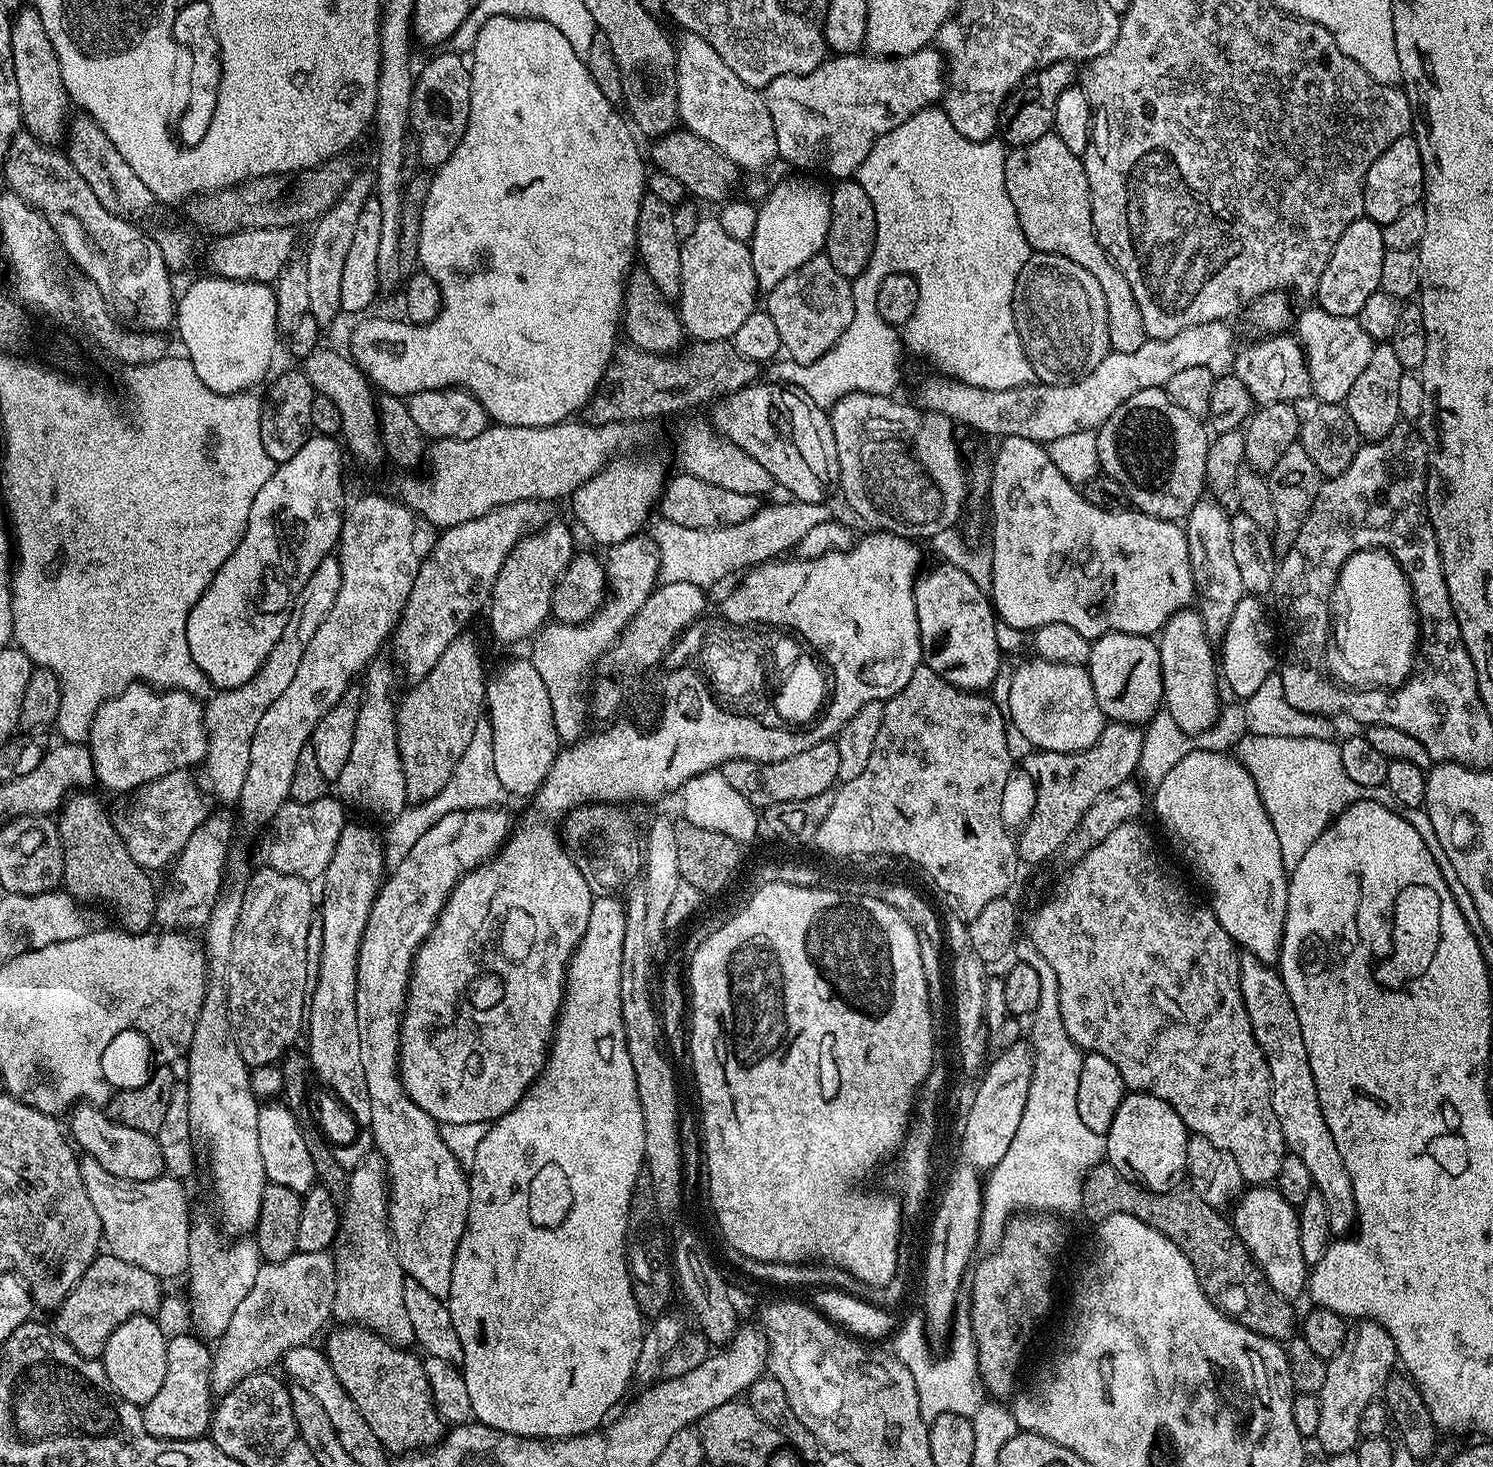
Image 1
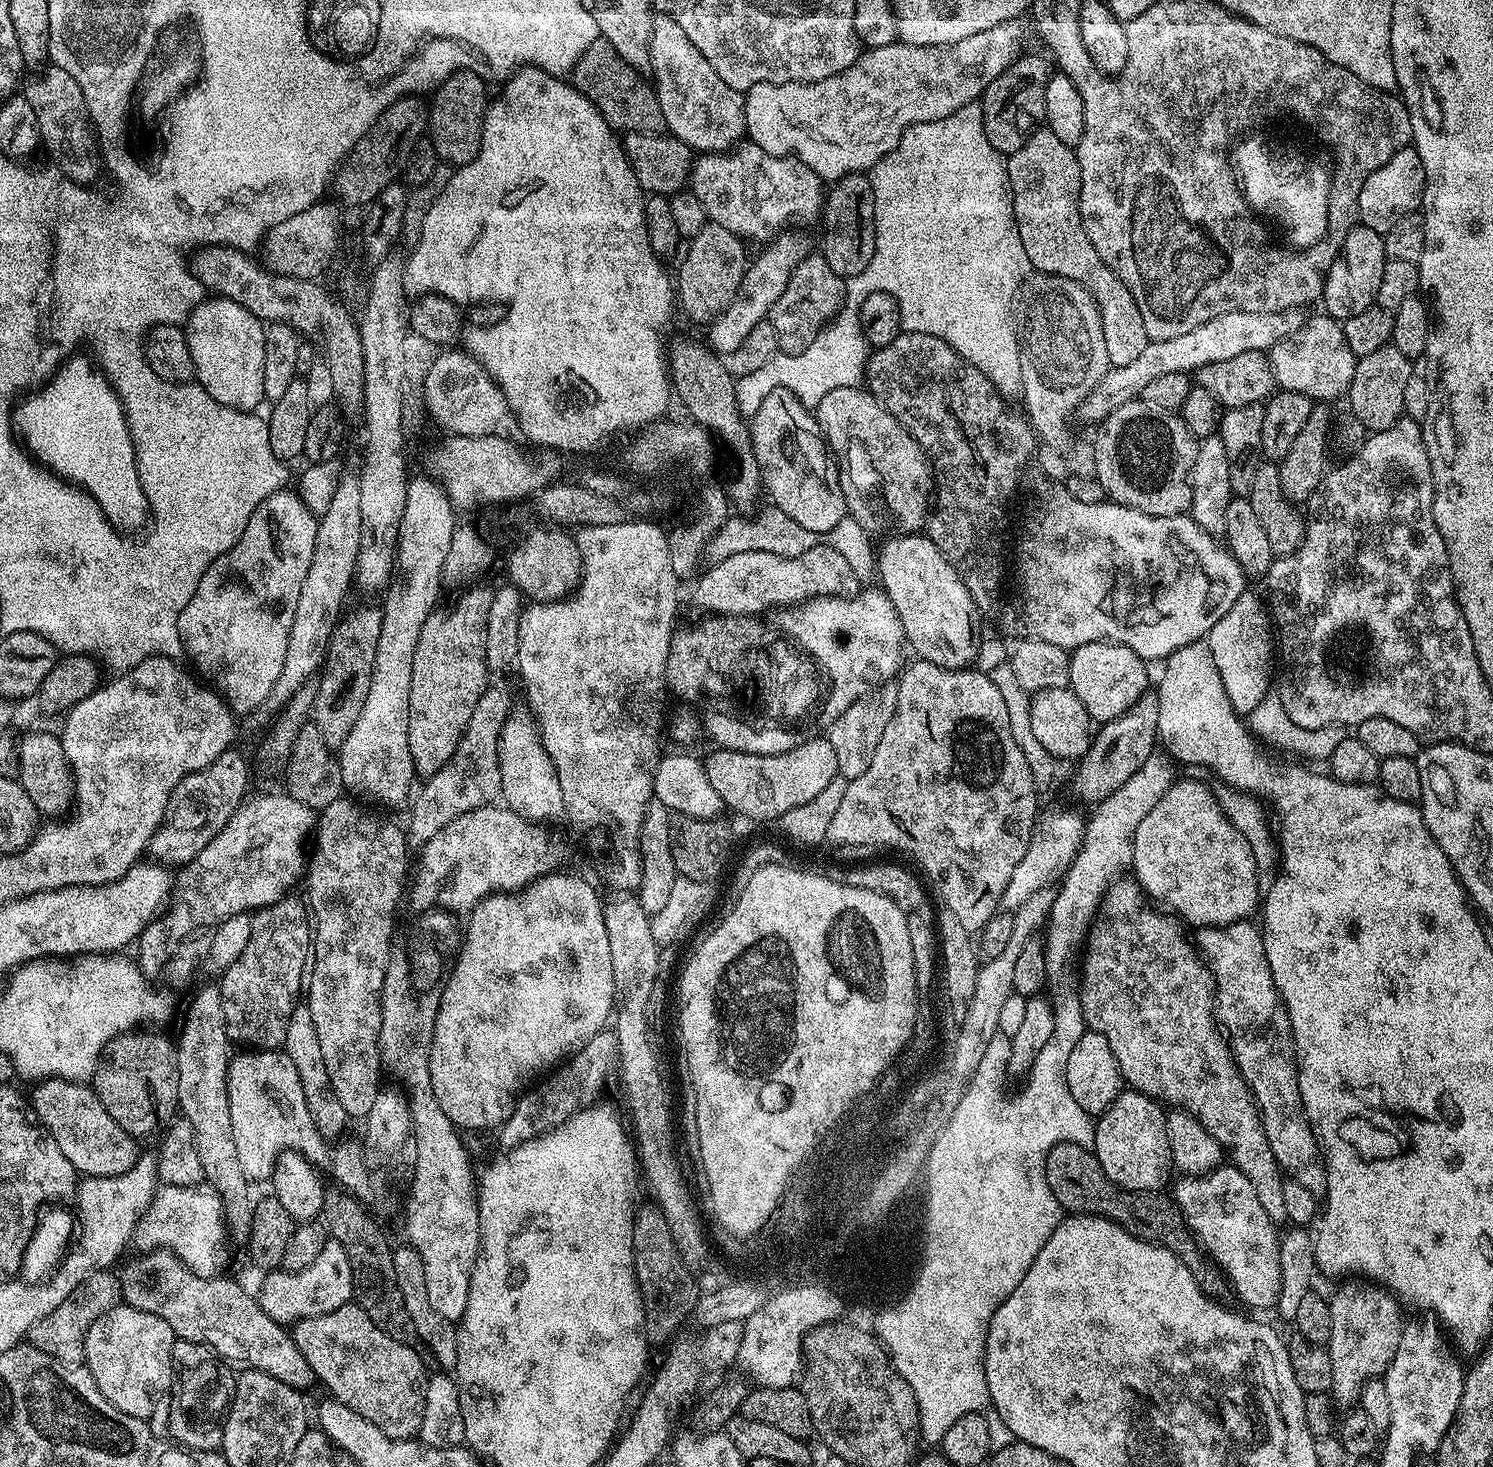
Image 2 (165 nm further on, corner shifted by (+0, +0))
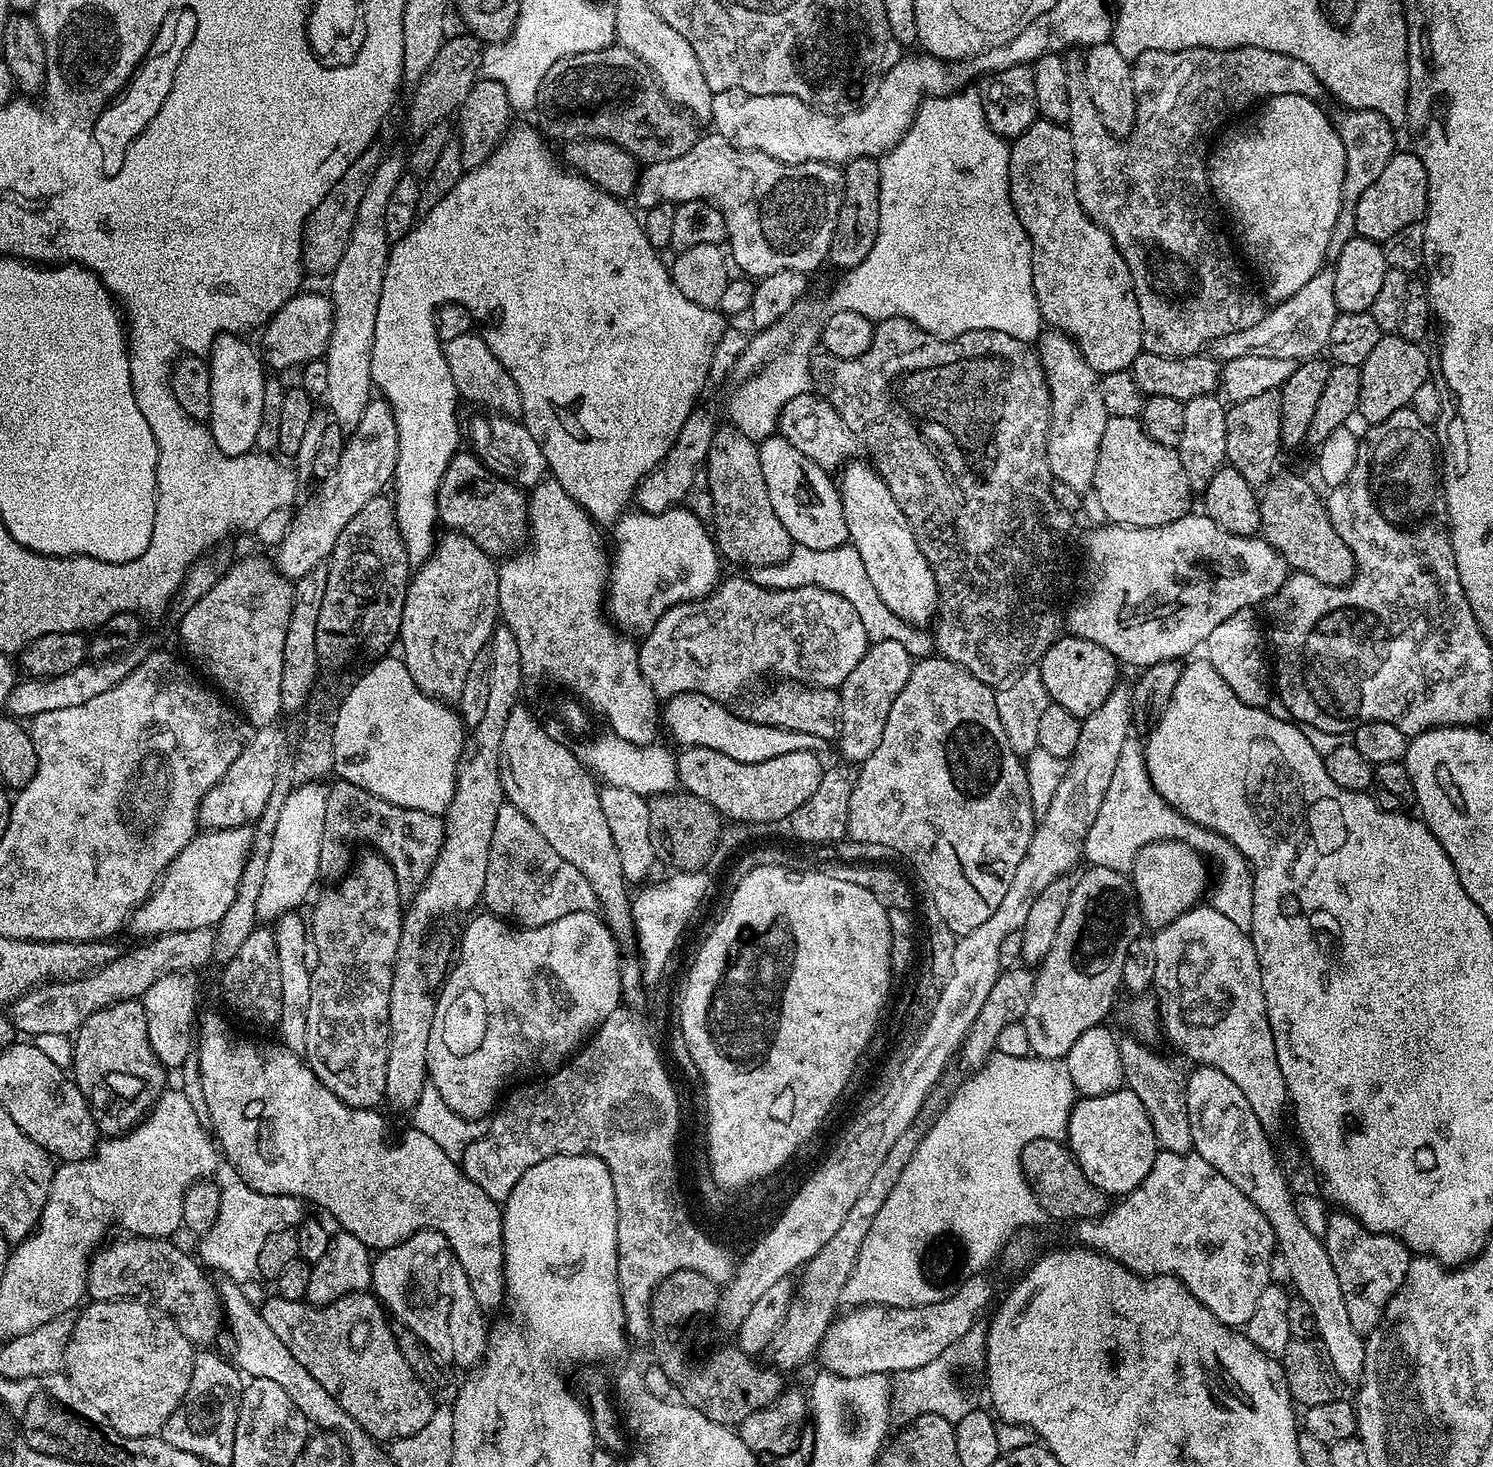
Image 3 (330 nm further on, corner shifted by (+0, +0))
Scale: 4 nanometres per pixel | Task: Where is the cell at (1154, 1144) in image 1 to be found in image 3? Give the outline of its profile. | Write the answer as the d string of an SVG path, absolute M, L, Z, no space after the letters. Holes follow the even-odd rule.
M1127 1086L1101 1096L1085 1096L1072 1105L1066 1137L1068 1149L1082 1166L1082 1174L1109 1198L1123 1198L1150 1174L1158 1151L1154 1126L1142 1098Z

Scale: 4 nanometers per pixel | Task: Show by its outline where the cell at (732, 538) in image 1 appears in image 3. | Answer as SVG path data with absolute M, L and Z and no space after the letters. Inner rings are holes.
M851 543L834 550L793 547L791 554L776 565L774 575L776 575L775 587L782 590L794 590L812 584L815 588L825 588L838 594L843 600L848 600L850 606L858 610L858 618L862 618L862 626L866 626L869 641L899 642L901 646L906 646L906 650L914 658L923 658L933 651L934 644L929 637L927 640L926 637L919 636L916 633L919 631L913 625L898 618L898 614L894 614L894 610L890 610L886 602L878 598L878 590L874 590L870 577L866 575L866 566L862 566L862 554L858 554L858 550L852 547Z

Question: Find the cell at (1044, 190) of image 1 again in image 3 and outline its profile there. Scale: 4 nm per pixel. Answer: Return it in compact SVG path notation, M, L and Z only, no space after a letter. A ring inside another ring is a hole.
M1037 118L1021 136L1011 141L1008 149L1008 193L1018 222L1022 222L1032 243L1032 285L1043 323L1071 336L1097 374L1129 371L1134 358L1144 351L1142 314L1138 310L1134 282L1108 231L1097 226L1078 202L1074 182L1074 146L1065 125Z

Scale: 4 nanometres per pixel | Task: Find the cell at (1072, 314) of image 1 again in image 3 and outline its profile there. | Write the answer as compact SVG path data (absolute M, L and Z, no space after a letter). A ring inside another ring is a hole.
M1059 330L1041 331L1040 337L1035 341L1034 351L1040 358L1040 365L1048 383L1048 402L1050 415L1048 418L1048 468L1059 483L1070 486L1070 490L1081 494L1087 493L1092 487L1094 470L1098 466L1098 450L1102 442L1102 430L1106 430L1108 411L1102 402L1100 389L1100 376L1086 362L1080 353L1078 345L1072 341L1071 336Z

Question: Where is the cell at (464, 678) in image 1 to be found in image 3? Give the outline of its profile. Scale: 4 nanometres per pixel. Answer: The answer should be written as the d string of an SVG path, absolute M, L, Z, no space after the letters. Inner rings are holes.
M445 531L437 539L432 557L415 569L406 594L406 606L402 606L398 648L404 651L402 663L410 670L410 678L414 678L418 690L436 700L459 701L462 686L466 686L466 673L474 658L489 647L492 629L497 627L499 616L497 561L474 546L462 532Z

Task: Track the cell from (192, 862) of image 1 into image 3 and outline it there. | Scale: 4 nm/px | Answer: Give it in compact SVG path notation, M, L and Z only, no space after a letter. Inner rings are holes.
M173 974L156 979L154 986L150 986L150 990L146 990L142 997L150 1046L168 1070L183 1068L194 1046L194 1025L197 1023L196 984L192 978L188 974Z

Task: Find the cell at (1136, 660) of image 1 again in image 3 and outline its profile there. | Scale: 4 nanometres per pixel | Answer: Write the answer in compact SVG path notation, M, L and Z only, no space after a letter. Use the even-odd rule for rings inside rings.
M1064 634L1054 641L1044 655L1039 657L1038 667L1049 701L1081 718L1094 714L1094 710L1098 710L1098 706L1102 706L1102 702L1110 698L1112 691L1118 686L1119 680L1116 679L1122 671L1110 650L1102 650L1098 642L1086 642L1086 638L1071 634Z

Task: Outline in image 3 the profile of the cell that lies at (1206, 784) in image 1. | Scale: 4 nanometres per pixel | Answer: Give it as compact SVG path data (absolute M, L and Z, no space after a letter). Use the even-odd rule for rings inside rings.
M1165 838L1155 840L1136 853L1130 869L1132 888L1136 891L1136 905L1140 907L1140 919L1152 930L1165 928L1174 918L1197 907L1209 891L1208 868L1204 860L1188 844Z

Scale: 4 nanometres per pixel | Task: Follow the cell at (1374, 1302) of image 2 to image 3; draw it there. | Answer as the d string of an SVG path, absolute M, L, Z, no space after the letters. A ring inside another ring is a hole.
M1343 1210L1329 1215L1328 1229L1322 1239L1326 1254L1330 1254L1330 1263L1334 1265L1334 1274L1338 1274L1338 1286L1342 1286L1342 1302L1346 1302L1350 1326L1361 1334L1373 1332L1380 1325L1390 1298L1398 1286L1402 1286L1406 1270L1412 1265L1413 1253L1397 1236L1371 1232Z

